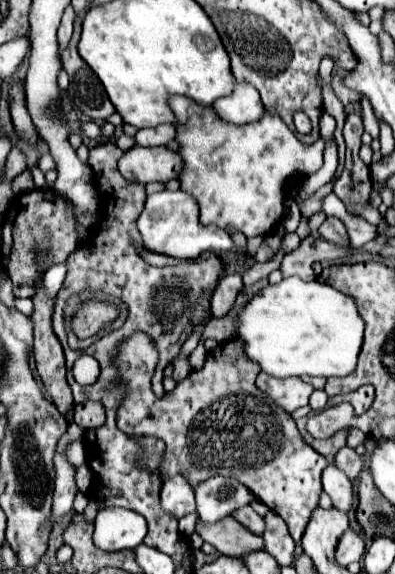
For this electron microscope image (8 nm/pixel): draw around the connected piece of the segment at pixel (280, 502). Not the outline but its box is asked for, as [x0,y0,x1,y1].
[116,335,328,543]

